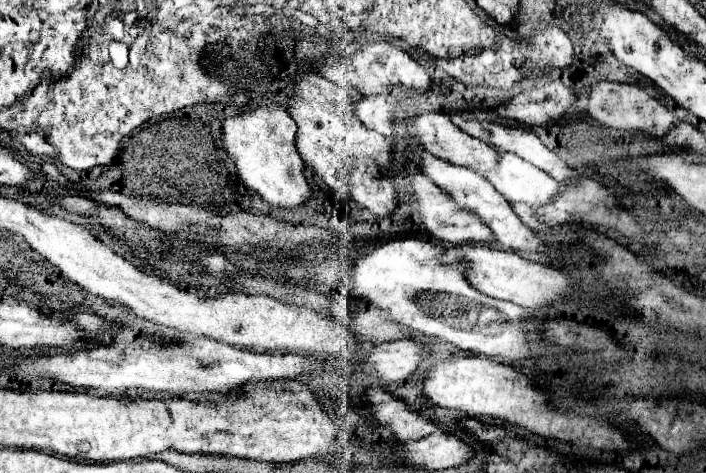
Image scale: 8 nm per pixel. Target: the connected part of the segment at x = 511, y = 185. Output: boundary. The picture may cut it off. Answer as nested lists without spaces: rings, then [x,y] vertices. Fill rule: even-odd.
[[[496,150],[496,166],[486,174],[486,180],[512,204],[514,212],[522,218],[522,222],[530,224],[530,228],[534,228],[534,230],[542,230],[538,218],[532,212],[532,206],[546,204],[558,192],[558,182],[552,176],[548,176],[546,172],[542,172],[540,168],[532,166],[530,162],[522,160],[520,156],[512,154],[512,152]]]

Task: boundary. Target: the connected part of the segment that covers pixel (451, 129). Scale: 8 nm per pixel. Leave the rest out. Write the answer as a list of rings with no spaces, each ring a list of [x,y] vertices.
[[[424,112],[424,114],[420,114],[420,116],[416,116],[416,118],[412,120],[412,126],[414,126],[416,132],[418,132],[420,144],[422,144],[426,150],[430,150],[434,156],[440,156],[440,158],[450,160],[450,162],[460,164],[460,166],[468,166],[468,168],[478,170],[478,172],[488,170],[488,168],[492,166],[492,162],[494,162],[494,150],[492,150],[492,148],[488,148],[486,144],[482,144],[482,140],[478,140],[478,138],[462,132],[462,130],[460,130],[456,124],[452,124],[450,118],[444,116],[444,114]]]

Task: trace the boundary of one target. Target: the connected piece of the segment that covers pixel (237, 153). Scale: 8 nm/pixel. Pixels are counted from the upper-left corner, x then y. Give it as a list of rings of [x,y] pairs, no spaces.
[[[266,100],[256,108],[244,108],[234,116],[226,116],[222,122],[222,140],[226,154],[234,160],[238,174],[248,188],[254,188],[268,204],[292,208],[310,196],[310,188],[304,178],[304,162],[294,148],[296,122],[286,108],[274,100]]]

